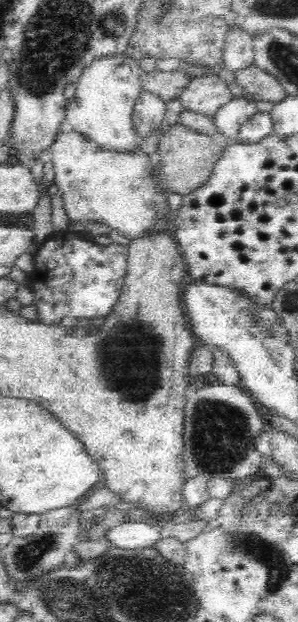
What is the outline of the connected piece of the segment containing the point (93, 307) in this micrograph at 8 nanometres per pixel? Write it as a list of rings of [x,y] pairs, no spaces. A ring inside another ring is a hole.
[[[63,233],[53,235],[48,241],[38,246],[38,250],[34,255],[33,265],[35,267],[29,273],[27,285],[34,293],[34,303],[37,307],[38,318],[46,324],[59,324],[61,319],[68,315],[69,317],[95,318],[105,317],[111,313],[113,306],[120,298],[124,279],[127,271],[128,246],[121,245],[111,241],[109,245],[95,244],[77,237],[63,237]]]

